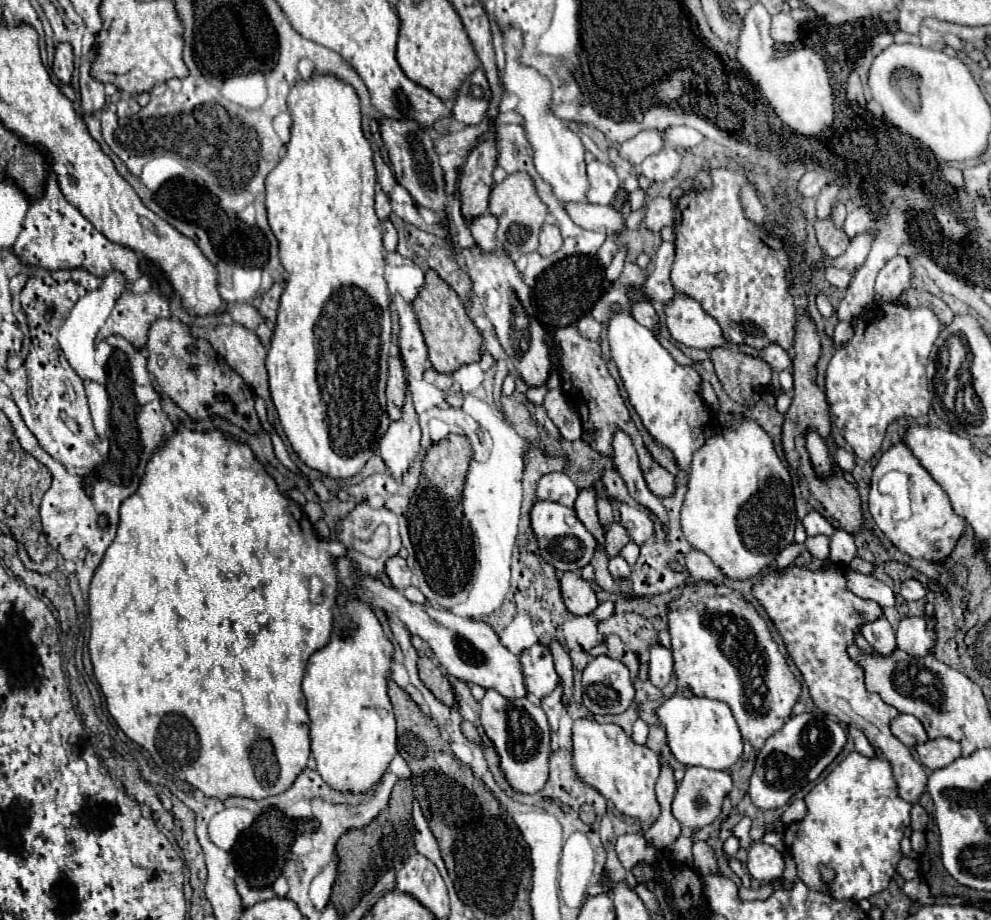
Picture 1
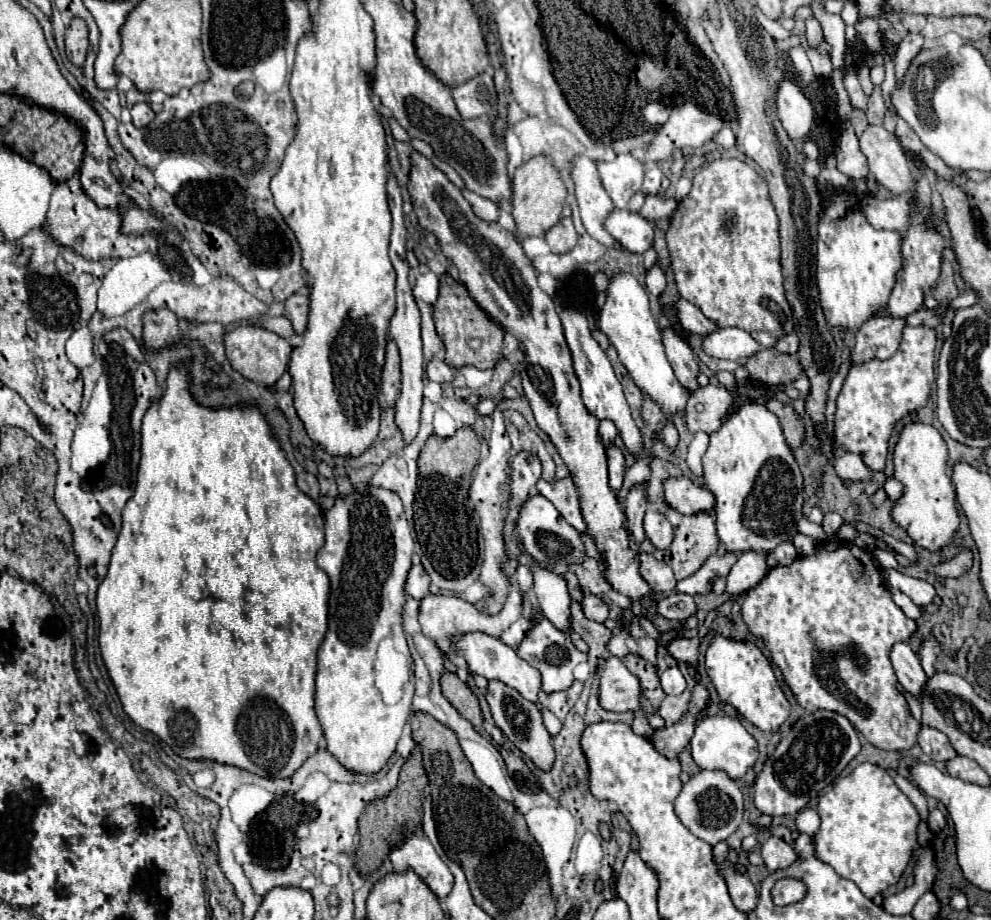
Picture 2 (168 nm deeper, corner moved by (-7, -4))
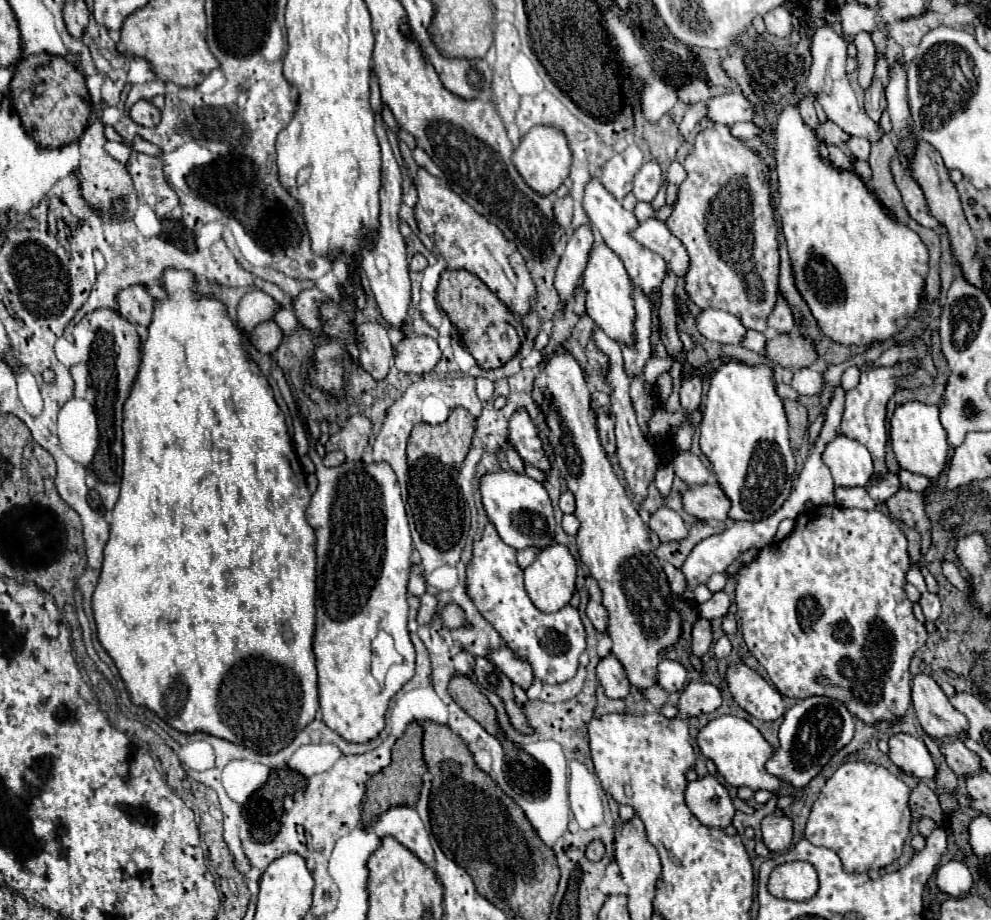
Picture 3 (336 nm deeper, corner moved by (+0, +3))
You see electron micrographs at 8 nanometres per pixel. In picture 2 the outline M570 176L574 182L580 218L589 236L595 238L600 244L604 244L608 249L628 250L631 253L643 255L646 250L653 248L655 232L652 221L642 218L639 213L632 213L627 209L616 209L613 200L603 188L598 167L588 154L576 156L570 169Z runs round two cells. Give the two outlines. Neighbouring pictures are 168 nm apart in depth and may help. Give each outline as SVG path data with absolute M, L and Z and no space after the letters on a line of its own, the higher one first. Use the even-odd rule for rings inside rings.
M588 154L576 156L570 169L570 176L574 182L580 218L585 231L608 249L625 250L613 235L609 235L604 226L606 217L609 217L616 206L603 188L598 167Z
M615 209L606 217L604 226L609 235L613 235L613 238L631 253L643 255L654 246L655 232L652 221L642 218L639 213Z

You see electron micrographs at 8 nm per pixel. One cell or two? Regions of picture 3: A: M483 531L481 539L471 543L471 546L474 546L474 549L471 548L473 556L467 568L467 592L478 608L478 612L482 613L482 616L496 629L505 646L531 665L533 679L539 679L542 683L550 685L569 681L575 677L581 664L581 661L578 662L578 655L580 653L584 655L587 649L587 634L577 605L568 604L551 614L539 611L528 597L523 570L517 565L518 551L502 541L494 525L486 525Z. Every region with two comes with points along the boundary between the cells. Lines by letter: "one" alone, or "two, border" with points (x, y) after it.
A: one

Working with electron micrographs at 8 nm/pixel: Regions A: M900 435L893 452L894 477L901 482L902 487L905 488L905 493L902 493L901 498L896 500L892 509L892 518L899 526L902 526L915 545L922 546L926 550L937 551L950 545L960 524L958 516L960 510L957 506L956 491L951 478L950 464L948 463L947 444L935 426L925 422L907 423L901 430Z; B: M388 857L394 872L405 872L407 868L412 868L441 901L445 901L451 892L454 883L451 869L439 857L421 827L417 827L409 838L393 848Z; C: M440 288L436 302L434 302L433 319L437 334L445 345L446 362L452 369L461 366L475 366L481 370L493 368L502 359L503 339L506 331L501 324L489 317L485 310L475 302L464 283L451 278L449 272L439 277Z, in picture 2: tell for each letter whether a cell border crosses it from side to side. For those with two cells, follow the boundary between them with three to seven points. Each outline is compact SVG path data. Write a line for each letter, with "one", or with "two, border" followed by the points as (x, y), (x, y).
A: one
B: one
C: one

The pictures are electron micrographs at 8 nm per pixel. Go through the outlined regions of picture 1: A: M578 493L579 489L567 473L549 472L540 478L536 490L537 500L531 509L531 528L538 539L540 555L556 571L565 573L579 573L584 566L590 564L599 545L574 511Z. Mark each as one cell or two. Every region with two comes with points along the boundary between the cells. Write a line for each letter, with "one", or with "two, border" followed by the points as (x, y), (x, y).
A: two, border (537, 499), (558, 501), (566, 506), (573, 507)

